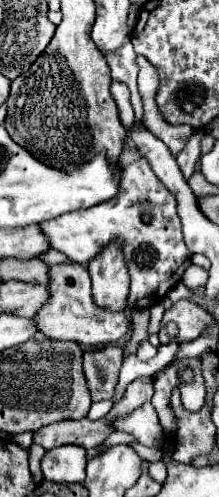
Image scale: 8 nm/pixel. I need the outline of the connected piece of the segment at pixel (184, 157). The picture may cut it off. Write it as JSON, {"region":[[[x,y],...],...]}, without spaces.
{"region":[[[193,131],[189,143],[185,145],[185,149],[177,155],[177,163],[179,163],[179,169],[185,177],[185,181],[189,181],[189,177],[195,173],[195,163],[201,155],[201,147],[199,147],[199,141],[203,137],[203,131]]]}

